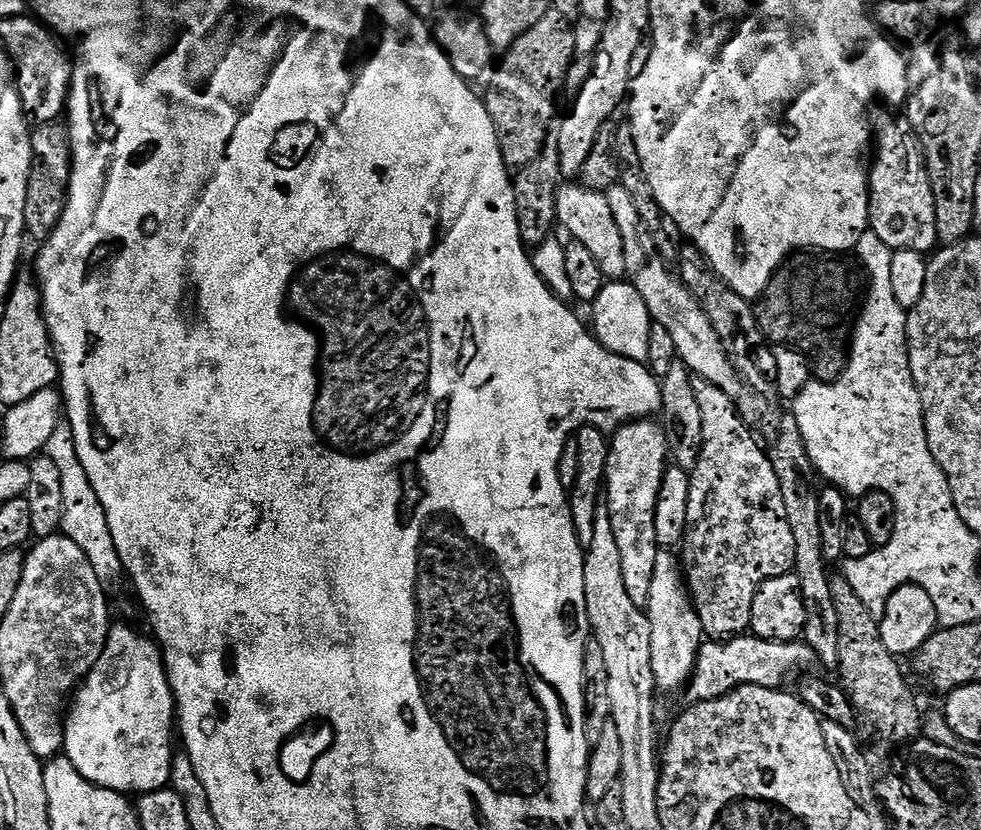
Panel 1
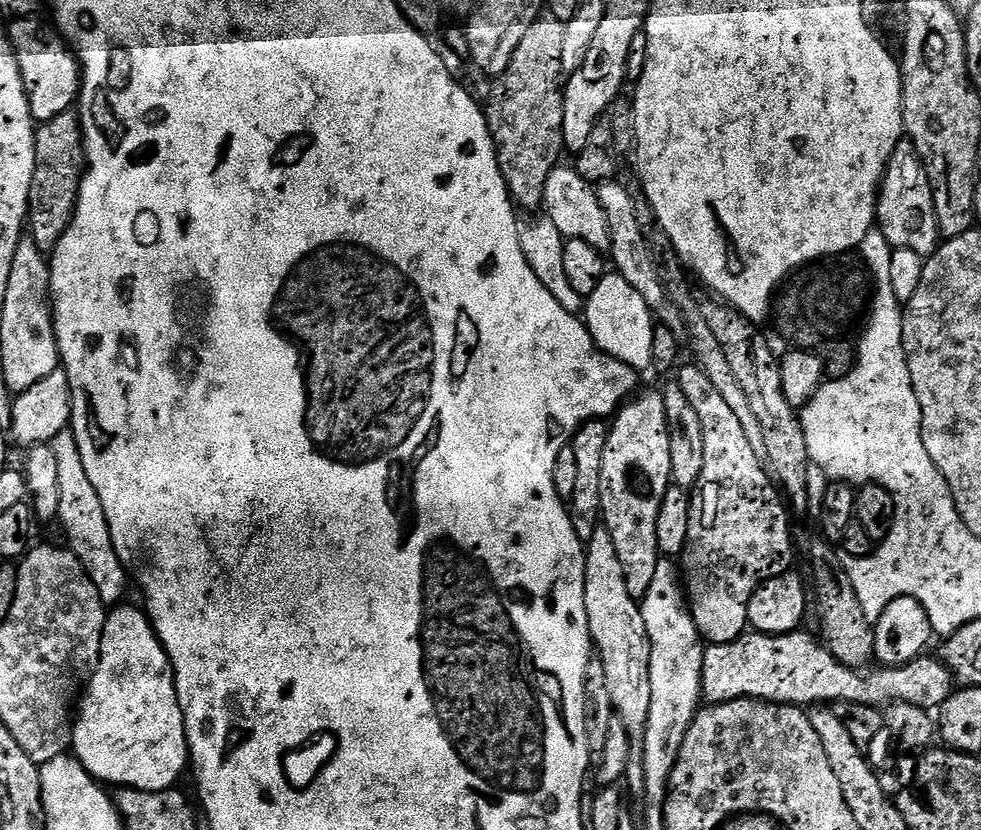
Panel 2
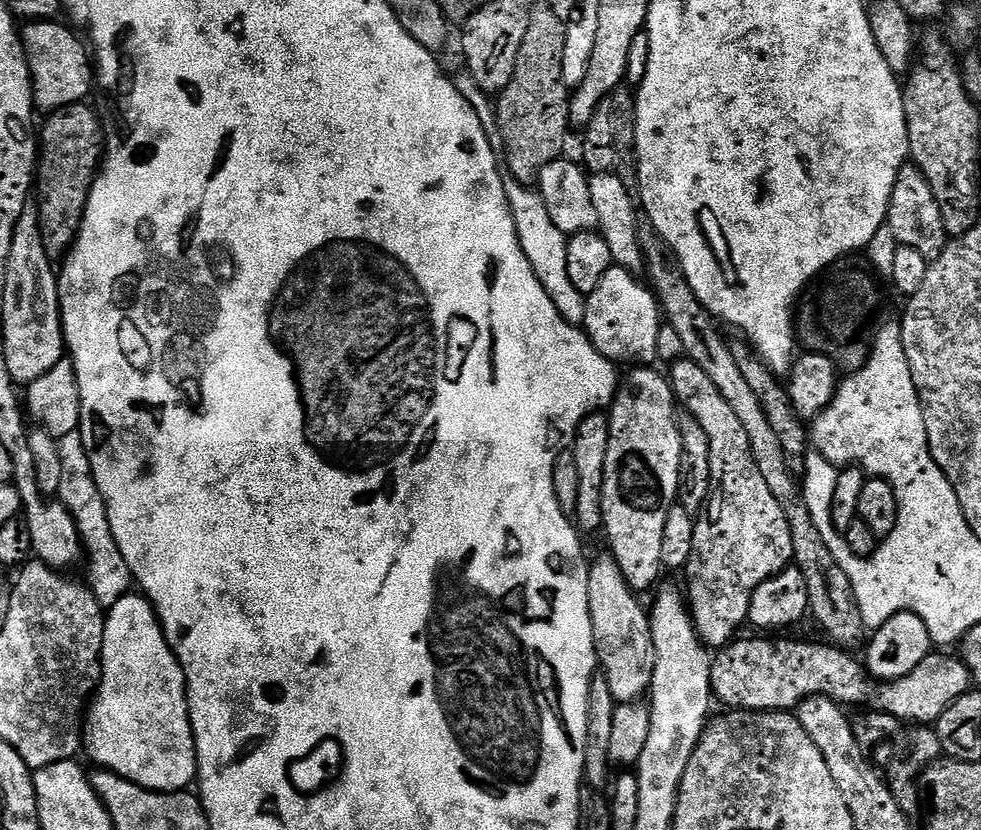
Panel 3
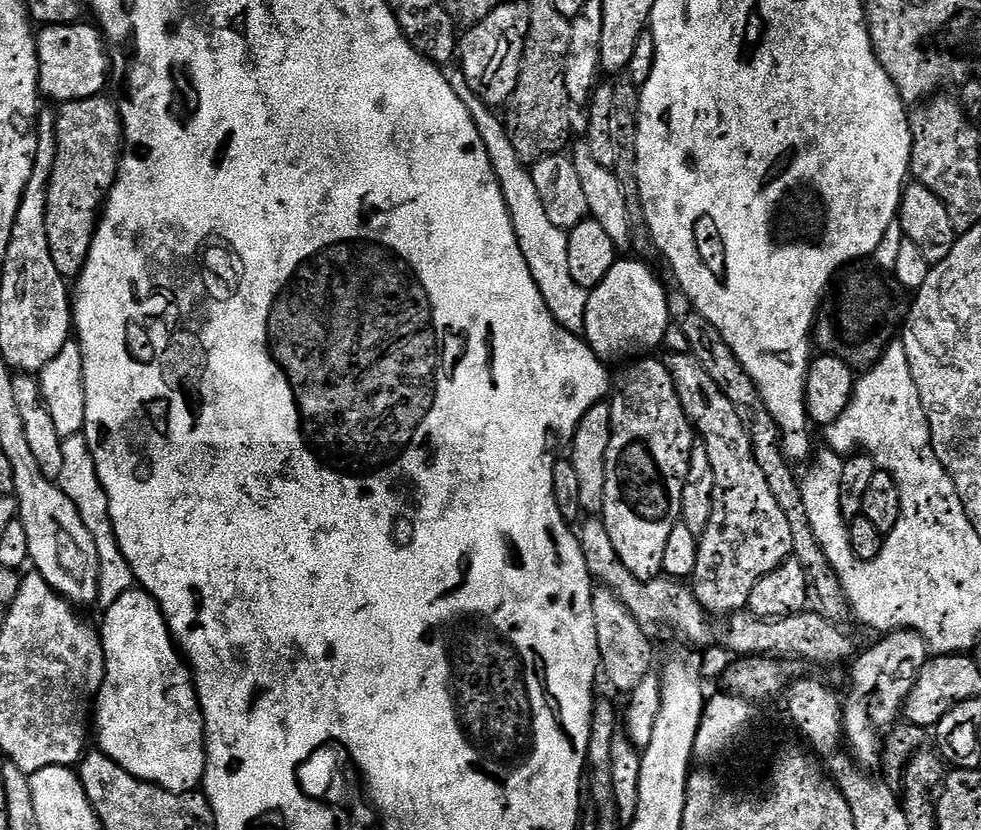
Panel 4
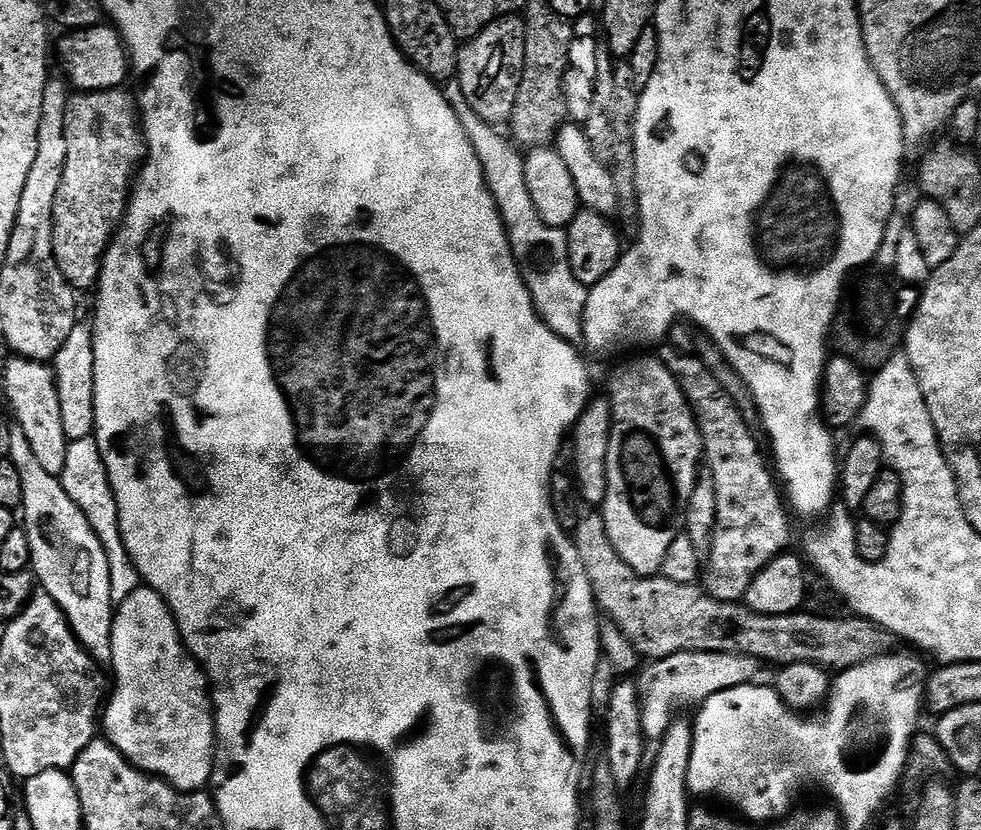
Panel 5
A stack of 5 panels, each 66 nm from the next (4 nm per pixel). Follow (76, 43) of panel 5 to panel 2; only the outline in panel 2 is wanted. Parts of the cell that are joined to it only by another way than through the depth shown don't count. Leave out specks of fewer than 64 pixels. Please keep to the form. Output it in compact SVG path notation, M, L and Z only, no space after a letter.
M16 18L7 25L8 41L18 58L18 70L26 90L33 121L43 122L58 118L77 103L82 83L82 69L77 57L55 27L47 28L36 18Z

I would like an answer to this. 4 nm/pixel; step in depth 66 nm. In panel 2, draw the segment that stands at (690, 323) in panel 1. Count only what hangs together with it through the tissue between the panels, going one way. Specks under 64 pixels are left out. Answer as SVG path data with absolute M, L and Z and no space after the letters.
M605 182L596 188L596 193L600 199L602 210L606 210L606 222L610 222L610 264L646 302L646 306L653 312L655 319L663 327L671 332L679 333L685 327L684 317L681 316L679 309L675 307L664 292L663 284L659 281L656 273L655 260L647 244L647 238L643 234L642 227L638 226L637 215L635 213L634 202L627 194L620 182Z

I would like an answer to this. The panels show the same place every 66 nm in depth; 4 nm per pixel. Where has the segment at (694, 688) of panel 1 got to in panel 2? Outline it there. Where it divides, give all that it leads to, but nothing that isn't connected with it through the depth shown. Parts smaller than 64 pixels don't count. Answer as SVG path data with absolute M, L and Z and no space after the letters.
M755 630L738 637L734 642L708 644L704 649L702 682L703 699L708 704L725 704L731 700L766 700L769 704L795 704L797 706L836 706L839 702L888 706L893 702L918 706L925 710L939 710L954 690L952 671L943 659L936 660L921 654L909 664L899 666L872 666L851 668L838 658L819 639L805 630L787 632L781 636L768 636Z

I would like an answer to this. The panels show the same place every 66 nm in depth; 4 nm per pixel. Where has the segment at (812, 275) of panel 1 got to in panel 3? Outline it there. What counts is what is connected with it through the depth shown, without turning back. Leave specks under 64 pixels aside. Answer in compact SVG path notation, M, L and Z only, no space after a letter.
M860 254L835 260L799 297L794 312L794 327L799 343L803 347L805 344L808 352L829 356L844 374L862 371L872 353L873 337L864 335L868 332L868 319L880 308L880 284L869 268L869 261Z

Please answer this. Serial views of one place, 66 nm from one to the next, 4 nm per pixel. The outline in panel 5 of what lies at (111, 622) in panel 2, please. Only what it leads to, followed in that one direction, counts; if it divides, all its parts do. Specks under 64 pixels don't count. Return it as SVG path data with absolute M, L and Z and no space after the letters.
M147 586L136 588L134 594L130 594L130 598L126 598L115 609L112 618L112 659L110 667L112 667L113 674L116 675L116 685L112 688L112 697L109 700L107 697L106 707L102 712L102 732L106 739L135 768L141 768L149 776L159 776L161 780L165 780L172 787L177 788L179 792L199 792L207 789L212 779L212 763L216 757L216 718L212 710L210 688L206 683L203 668L192 659L188 649L185 648L184 640L180 637L180 631L171 610L168 608L168 604L153 588Z

